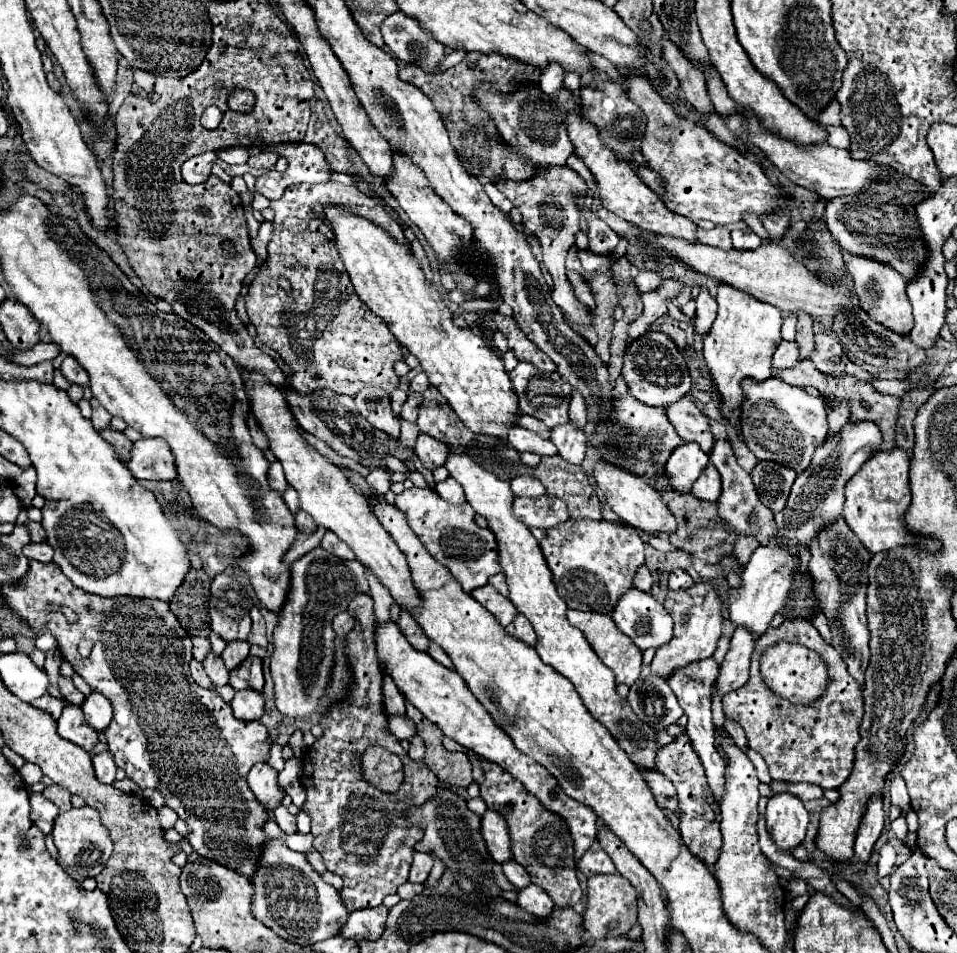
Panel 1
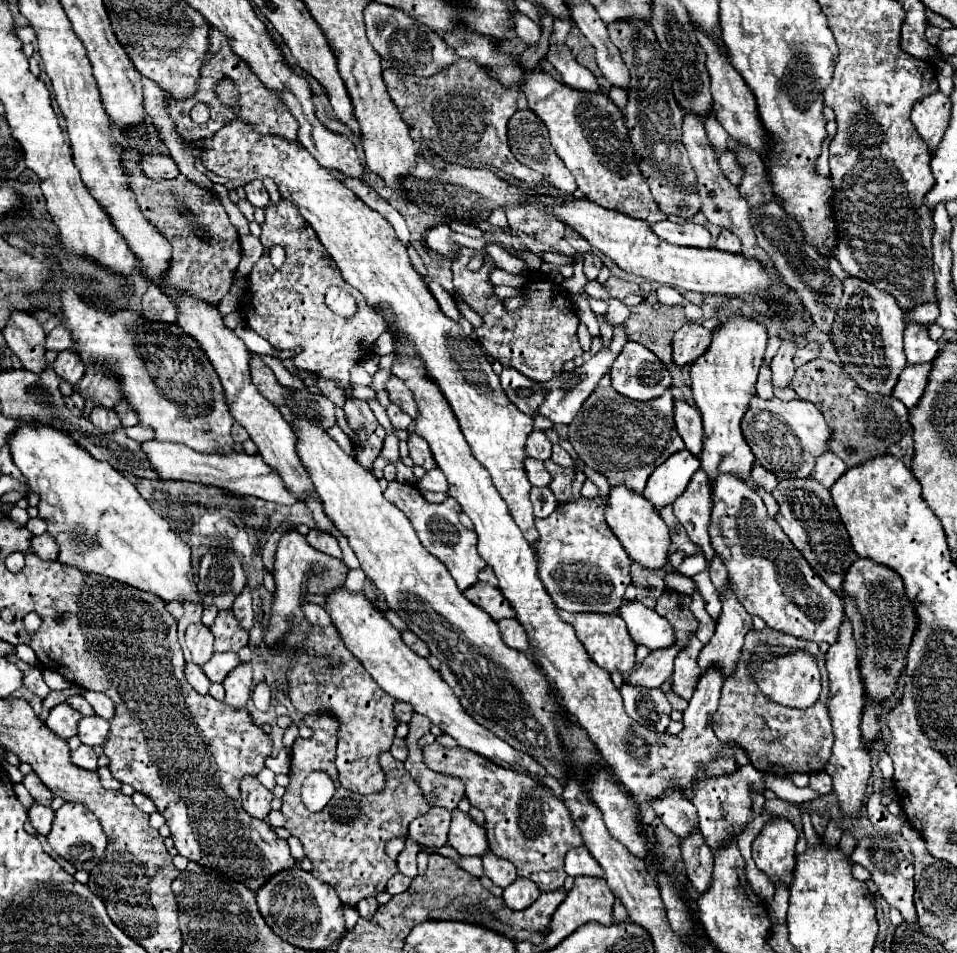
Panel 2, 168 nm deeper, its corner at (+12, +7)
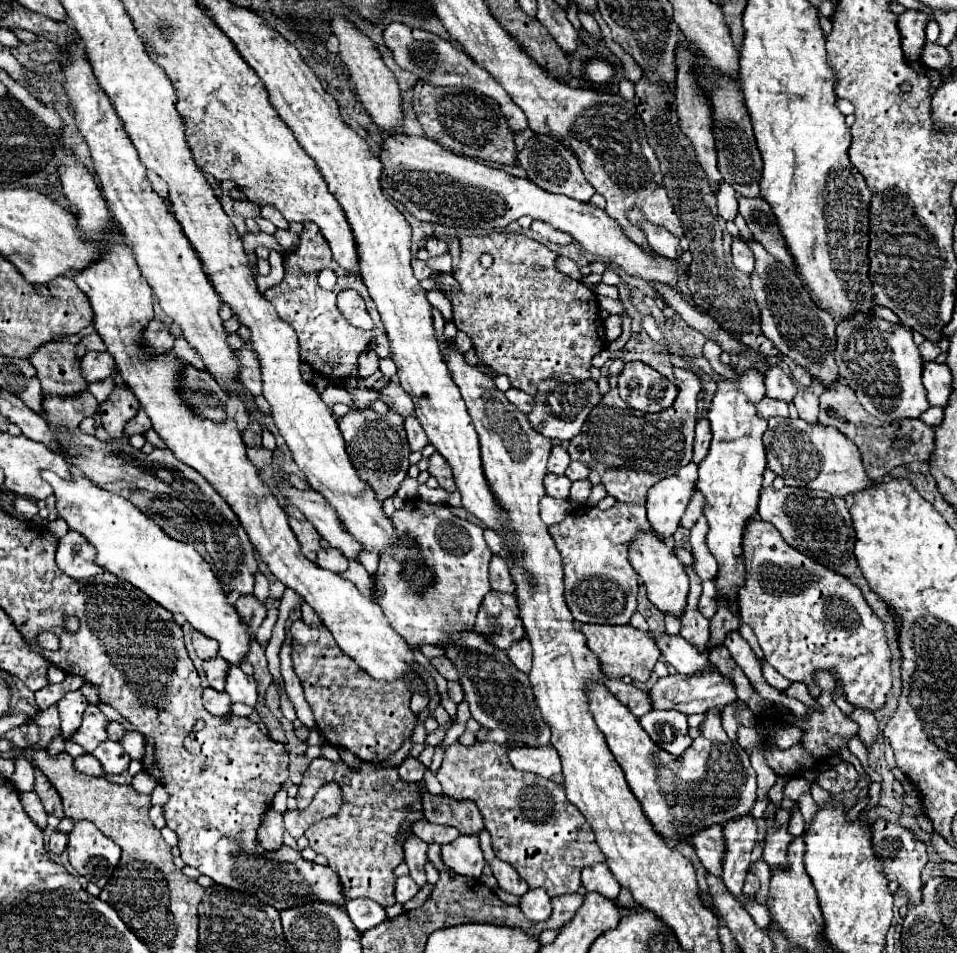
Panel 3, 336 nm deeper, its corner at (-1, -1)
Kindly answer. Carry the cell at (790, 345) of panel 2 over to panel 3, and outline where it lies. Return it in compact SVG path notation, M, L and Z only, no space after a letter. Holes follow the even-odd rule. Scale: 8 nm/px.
M800 388L796 398L794 398L794 406L796 406L798 414L802 416L802 420L816 424L816 420L818 420L818 396L814 396L812 390Z

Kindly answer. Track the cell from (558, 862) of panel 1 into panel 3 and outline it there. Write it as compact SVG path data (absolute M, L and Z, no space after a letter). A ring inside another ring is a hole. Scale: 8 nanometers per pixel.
M454 742L444 750L444 762L436 778L444 788L444 796L454 800L470 800L478 806L484 826L490 832L492 848L496 858L508 862L530 888L544 888L548 896L562 896L572 894L580 888L580 872L596 862L604 862L604 854L594 840L594 832L586 818L580 814L576 806L572 806L564 794L564 786L542 778L538 774L520 772L510 766L506 758L506 750L510 744L496 744L496 742L476 742L472 746L464 746Z

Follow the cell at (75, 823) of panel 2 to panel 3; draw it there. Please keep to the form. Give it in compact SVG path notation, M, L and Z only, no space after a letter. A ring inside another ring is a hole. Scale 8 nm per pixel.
M88 820L74 824L66 852L74 870L98 888L106 886L120 860L120 846Z

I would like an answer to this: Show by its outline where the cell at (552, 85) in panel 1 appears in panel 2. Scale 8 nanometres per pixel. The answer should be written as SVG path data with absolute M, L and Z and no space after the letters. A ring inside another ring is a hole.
M521 12L515 14L515 32L517 32L517 36L521 36L527 44L537 42L537 38L541 36L541 28L539 28L533 20L529 20L527 16L523 16Z

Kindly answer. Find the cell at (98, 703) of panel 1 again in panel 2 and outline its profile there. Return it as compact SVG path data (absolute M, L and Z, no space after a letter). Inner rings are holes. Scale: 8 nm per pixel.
M97 714L93 716L83 716L79 722L79 738L87 746L99 746L105 742L109 734L109 722Z

